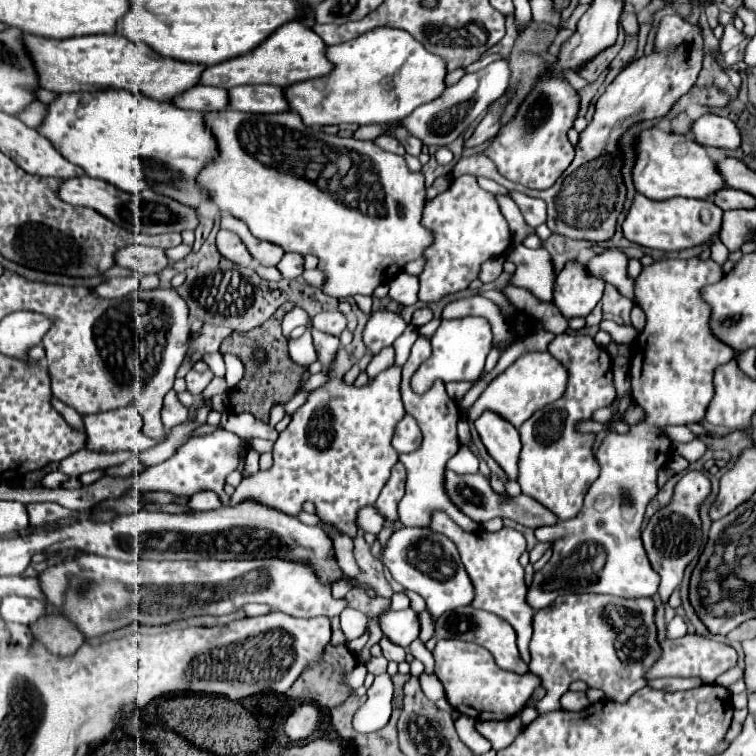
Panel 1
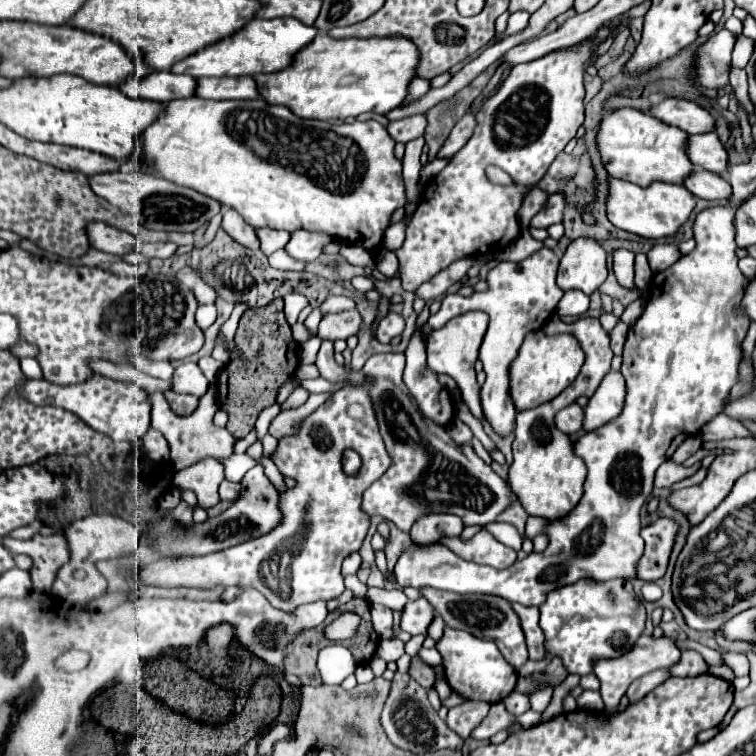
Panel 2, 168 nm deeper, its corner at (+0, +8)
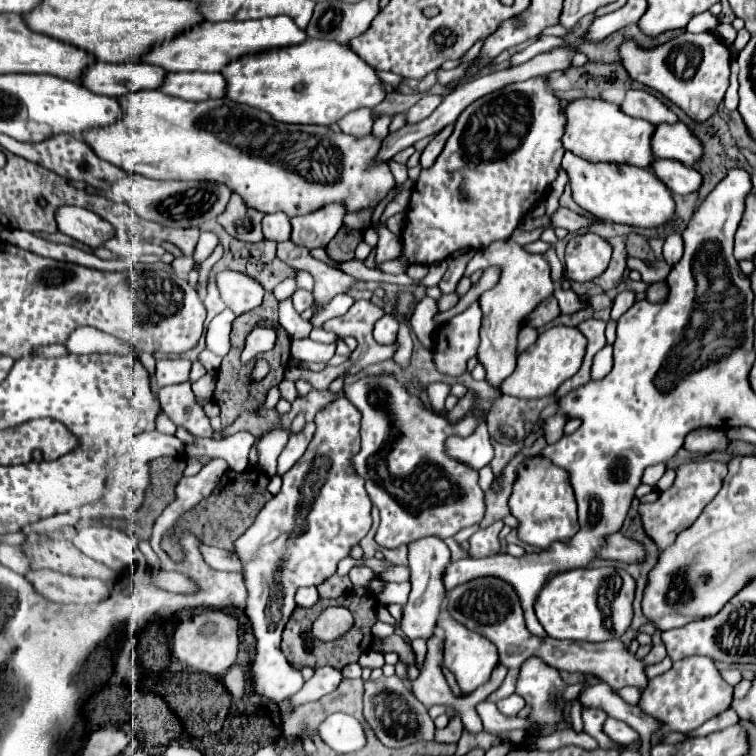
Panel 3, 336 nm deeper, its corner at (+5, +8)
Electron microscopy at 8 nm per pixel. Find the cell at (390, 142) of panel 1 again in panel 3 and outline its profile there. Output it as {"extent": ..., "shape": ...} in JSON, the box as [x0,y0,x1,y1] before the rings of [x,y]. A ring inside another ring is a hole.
{"extent":[408,94,444,124],"shape":[[[432,94],[420,98],[420,102],[408,110],[408,122],[414,124],[414,122],[428,118],[440,106],[442,100],[444,100],[444,96],[432,96]]]}

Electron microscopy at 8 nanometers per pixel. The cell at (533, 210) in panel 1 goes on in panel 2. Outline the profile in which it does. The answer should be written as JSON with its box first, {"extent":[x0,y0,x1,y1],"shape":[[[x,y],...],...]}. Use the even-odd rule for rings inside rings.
{"extent":[531,194,565,228],"shape":[[[551,194],[545,202],[545,208],[539,210],[533,220],[531,220],[531,226],[535,228],[547,228],[555,222],[561,222],[563,218],[563,208],[565,208],[565,200],[561,194]]]}

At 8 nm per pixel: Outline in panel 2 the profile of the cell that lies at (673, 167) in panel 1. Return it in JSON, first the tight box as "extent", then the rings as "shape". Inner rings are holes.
{"extent":[597,108,693,188],"shape":[[[621,108],[607,114],[601,122],[597,142],[601,148],[601,160],[609,174],[643,188],[655,180],[667,184],[683,184],[685,176],[693,172],[693,162],[687,156],[687,132],[633,108]]]}

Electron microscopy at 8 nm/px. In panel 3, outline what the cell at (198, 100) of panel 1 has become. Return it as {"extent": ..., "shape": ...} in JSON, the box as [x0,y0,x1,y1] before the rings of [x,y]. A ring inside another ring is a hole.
{"extent":[82,62,166,96],"shape":[[[96,62],[88,72],[84,72],[82,86],[90,92],[104,96],[124,96],[134,90],[154,90],[162,84],[166,72],[152,64],[110,64]]]}

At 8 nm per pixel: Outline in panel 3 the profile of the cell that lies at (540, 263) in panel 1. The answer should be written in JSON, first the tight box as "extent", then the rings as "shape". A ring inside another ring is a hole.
{"extent":[472,240,554,386],"shape":[[[510,240],[492,242],[488,248],[478,250],[472,262],[484,262],[488,266],[500,266],[502,274],[498,284],[480,296],[480,308],[484,312],[484,324],[480,330],[478,360],[486,368],[486,380],[492,386],[500,386],[504,378],[516,368],[516,338],[522,328],[524,316],[528,316],[544,298],[552,296],[554,284],[550,280],[550,264],[540,254],[528,254],[520,244]],[[524,292],[524,298],[522,298]]]}

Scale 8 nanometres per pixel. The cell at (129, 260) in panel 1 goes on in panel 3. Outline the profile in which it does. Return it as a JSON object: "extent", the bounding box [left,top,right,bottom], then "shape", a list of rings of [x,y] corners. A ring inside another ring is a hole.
{"extent":[56,206,114,248],"shape":[[[60,206],[56,210],[56,226],[62,234],[90,248],[100,248],[104,240],[114,236],[110,222],[80,206]]]}

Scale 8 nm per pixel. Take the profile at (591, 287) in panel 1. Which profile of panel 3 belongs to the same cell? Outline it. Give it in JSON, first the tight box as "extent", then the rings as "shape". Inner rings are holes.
{"extent":[564,234,612,282],"shape":[[[578,234],[566,246],[564,274],[576,282],[588,282],[600,276],[612,256],[612,246],[596,234]]]}

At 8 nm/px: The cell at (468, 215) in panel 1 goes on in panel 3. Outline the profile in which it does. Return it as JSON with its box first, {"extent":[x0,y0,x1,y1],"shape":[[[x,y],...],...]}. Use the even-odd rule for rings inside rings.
{"extent":[376,78,564,274],"shape":[[[530,78],[526,82],[518,82],[518,84],[510,84],[502,90],[496,90],[488,96],[482,96],[480,100],[476,100],[476,104],[470,104],[462,114],[460,114],[460,120],[454,122],[454,130],[452,130],[452,136],[448,138],[442,154],[436,158],[434,166],[428,168],[428,170],[422,170],[420,172],[420,178],[418,182],[414,184],[412,188],[412,198],[410,198],[410,206],[408,206],[408,212],[406,212],[406,226],[404,226],[404,232],[402,232],[402,256],[398,260],[392,260],[392,262],[384,262],[384,264],[378,264],[376,268],[382,270],[382,272],[390,272],[390,274],[396,274],[396,272],[404,272],[404,266],[408,264],[434,264],[434,262],[440,262],[444,258],[448,258],[452,252],[460,250],[460,248],[486,248],[490,242],[494,240],[506,240],[512,236],[512,232],[516,230],[516,226],[520,224],[520,220],[524,218],[524,214],[540,200],[542,192],[546,196],[546,188],[556,180],[558,176],[558,170],[560,170],[560,162],[562,162],[562,156],[564,156],[564,146],[562,146],[562,134],[564,134],[564,114],[562,114],[562,100],[556,98],[554,94],[550,94],[546,90],[546,78]]]}

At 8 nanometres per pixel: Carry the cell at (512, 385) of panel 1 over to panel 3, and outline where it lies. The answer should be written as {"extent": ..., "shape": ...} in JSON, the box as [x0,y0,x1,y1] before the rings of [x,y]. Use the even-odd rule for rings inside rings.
{"extent":[500,326,586,400],"shape":[[[566,326],[548,328],[538,336],[538,340],[526,352],[522,352],[522,356],[518,358],[516,370],[512,372],[512,376],[504,380],[504,384],[501,384],[500,392],[503,395],[524,398],[524,400],[550,396],[558,390],[558,386],[564,380],[576,374],[576,370],[582,364],[584,352],[586,352],[586,338],[584,334],[580,334],[578,328],[566,328]]]}

